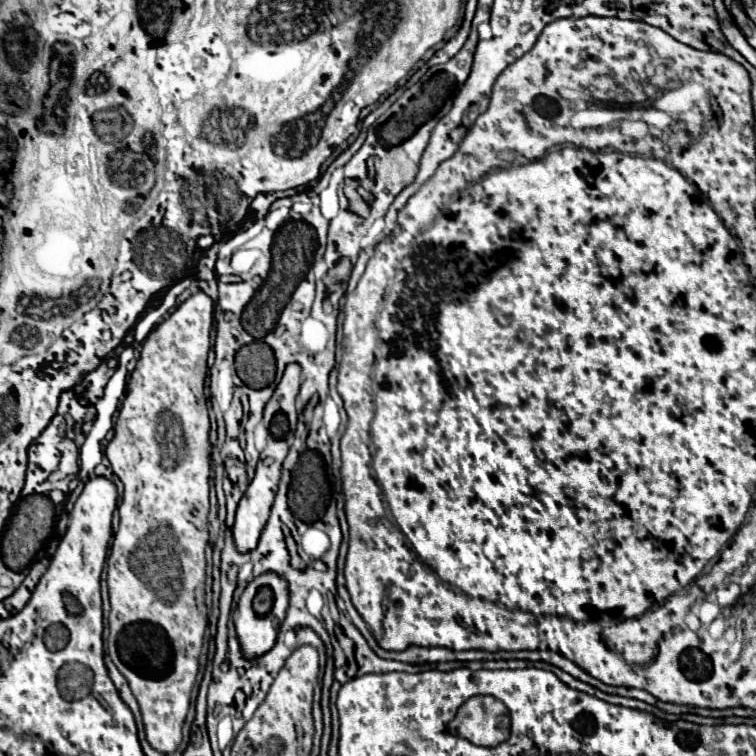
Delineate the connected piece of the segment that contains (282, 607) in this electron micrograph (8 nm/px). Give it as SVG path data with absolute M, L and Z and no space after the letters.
M268 572L254 578L246 586L246 590L238 600L238 620L234 622L240 650L246 660L256 660L264 656L268 650L272 650L272 646L276 644L280 624L286 616L286 608L288 608L288 588L280 576Z

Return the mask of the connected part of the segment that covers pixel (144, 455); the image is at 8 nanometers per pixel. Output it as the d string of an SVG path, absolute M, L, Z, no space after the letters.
M196 292L192 294L188 300L184 300L162 324L158 324L144 340L142 344L142 352L140 358L136 362L134 372L130 374L128 380L128 392L126 398L122 402L122 408L118 412L116 424L114 424L114 438L110 440L110 444L106 446L104 454L112 464L112 470L118 474L118 478L124 484L124 496L122 502L118 506L120 512L120 528L114 534L114 542L112 542L112 554L108 558L108 592L110 592L110 636L108 636L108 654L112 658L112 662L116 664L116 668L124 674L124 678L128 680L132 694L136 696L138 704L140 704L140 712L142 712L142 722L144 722L144 730L146 730L146 738L150 742L150 746L162 754L170 754L178 748L178 744L182 742L182 724L188 712L188 704L190 704L190 692L192 686L196 682L196 674L198 674L198 656L200 656L200 648L202 648L202 638L206 632L206 624L208 624L208 608L204 604L204 580L206 580L206 546L208 546L208 492L210 492L210 442L208 442L208 432L210 432L210 418L208 415L208 406L206 406L206 396L204 396L204 380L206 380L206 358L208 358L208 350L210 350L210 330L212 330L212 322L214 322L214 302L204 294L204 292Z

